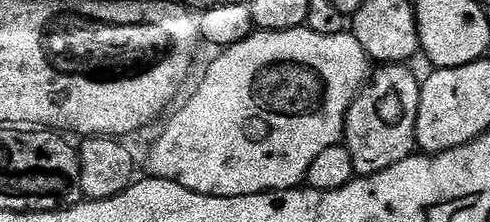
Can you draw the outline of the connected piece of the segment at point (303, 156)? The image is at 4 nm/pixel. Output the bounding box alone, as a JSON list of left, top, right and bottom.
[148,27,371,197]

